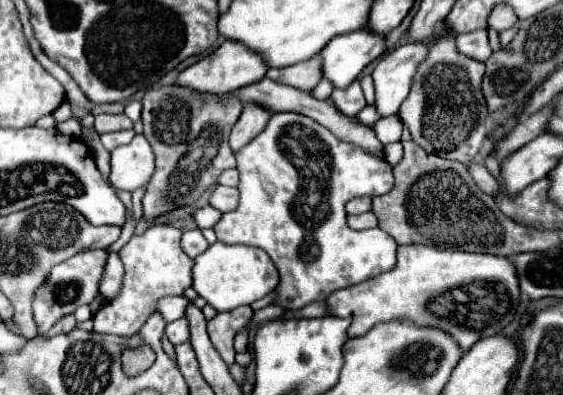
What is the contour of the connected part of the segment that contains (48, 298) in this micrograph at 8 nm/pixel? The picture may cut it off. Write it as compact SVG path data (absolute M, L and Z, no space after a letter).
M85 251L85 253L77 253L71 259L63 261L61 265L55 265L47 277L47 281L41 285L36 291L32 310L34 321L37 326L37 339L45 339L47 331L53 327L55 321L49 321L49 317L53 317L53 309L63 307L63 303L55 301L55 299L67 299L69 295L65 295L65 291L73 291L73 293L81 293L81 295L73 295L73 297L81 297L85 299L85 305L89 305L97 293L99 293L99 281L105 273L105 263L107 263L107 251Z

